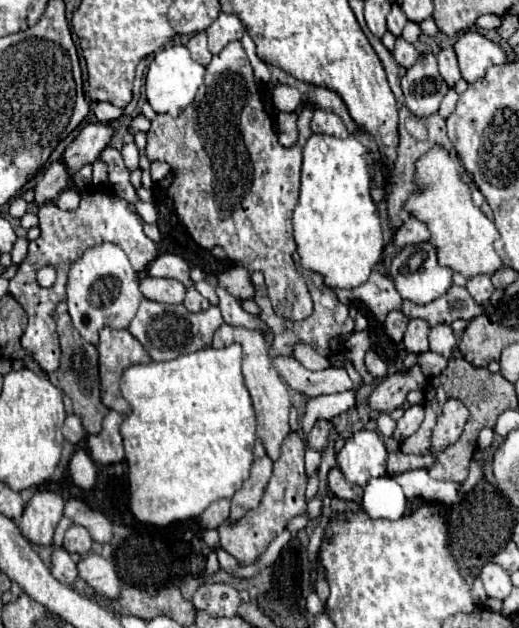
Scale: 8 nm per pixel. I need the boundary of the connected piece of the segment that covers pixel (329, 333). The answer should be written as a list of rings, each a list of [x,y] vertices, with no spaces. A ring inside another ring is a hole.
[[[301,270],[303,276],[305,276],[305,282],[307,282],[307,288],[309,288],[309,294],[313,298],[313,314],[301,322],[295,322],[295,320],[287,320],[287,318],[279,318],[273,308],[269,306],[269,298],[267,298],[267,292],[265,292],[265,282],[263,282],[263,274],[261,272],[251,272],[251,282],[255,286],[255,304],[261,308],[261,314],[259,318],[267,324],[267,328],[271,330],[273,334],[273,344],[269,346],[269,354],[275,358],[275,356],[291,356],[293,354],[293,346],[303,342],[303,344],[309,344],[313,346],[319,354],[323,356],[331,356],[331,348],[329,348],[329,340],[335,338],[335,336],[341,336],[343,340],[347,340],[353,332],[353,318],[349,316],[349,308],[345,304],[341,304],[335,296],[335,292],[331,288],[327,288],[323,284],[323,278],[315,272],[309,272],[309,270]]]

